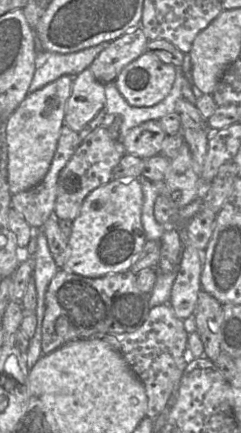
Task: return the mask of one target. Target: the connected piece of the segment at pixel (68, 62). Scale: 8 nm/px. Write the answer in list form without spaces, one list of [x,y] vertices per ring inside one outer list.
[[[102,43],[73,53],[48,54],[48,58],[44,63],[35,70],[29,92],[39,90],[61,76],[76,76],[88,69],[107,44]]]

